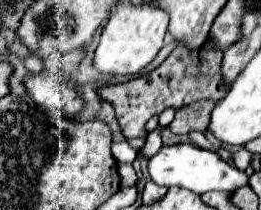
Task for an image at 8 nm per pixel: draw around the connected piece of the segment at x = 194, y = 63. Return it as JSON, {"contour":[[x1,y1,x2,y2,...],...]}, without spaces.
{"contour":[[177,45,155,71,129,83,103,87,99,89,99,95,115,105,125,137,145,137,145,123,153,115,159,115,165,107,181,107,197,99,221,99,225,95,225,87,221,85,221,55,221,51,205,51,203,47,189,51,183,45]]}

